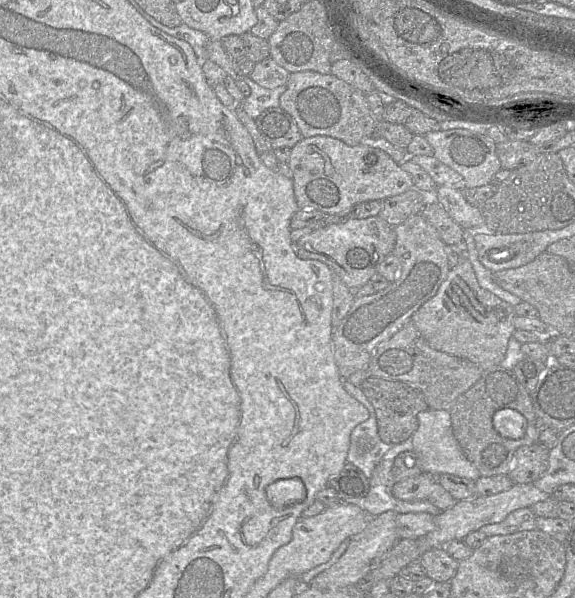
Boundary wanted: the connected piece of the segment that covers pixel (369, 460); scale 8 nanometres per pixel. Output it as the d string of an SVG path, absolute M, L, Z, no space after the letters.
M343 380L344 389L369 412L369 418L358 424L351 432L346 460L358 467L370 479L377 464L391 446L378 435L376 413L362 389Z

